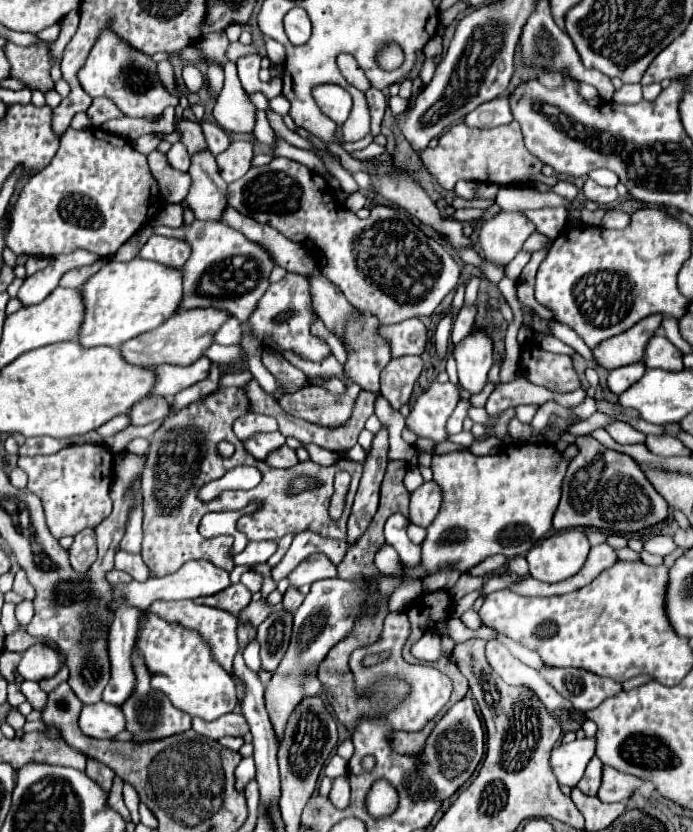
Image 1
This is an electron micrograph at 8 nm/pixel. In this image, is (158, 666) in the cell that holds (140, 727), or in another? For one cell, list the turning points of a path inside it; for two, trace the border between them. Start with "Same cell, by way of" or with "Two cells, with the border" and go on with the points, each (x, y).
Two cells, with the border (135, 652), (144, 661), (144, 666), (151, 674), (151, 687), (164, 693), (177, 709), (184, 711), (192, 718)

